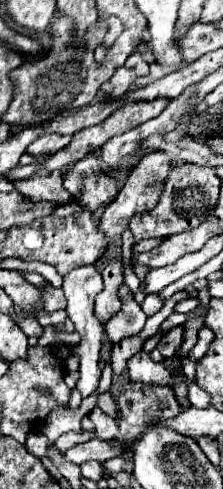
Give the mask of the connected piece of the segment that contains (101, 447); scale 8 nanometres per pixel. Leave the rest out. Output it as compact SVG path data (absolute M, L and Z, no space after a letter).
M93 438L85 444L79 444L71 450L65 452L67 460L75 462L75 464L83 464L87 460L97 460L97 462L105 462L109 458L117 458L117 456L123 456L125 452L131 452L133 446L135 446L137 438L131 440L131 442L123 442L123 440L99 440L99 438Z

